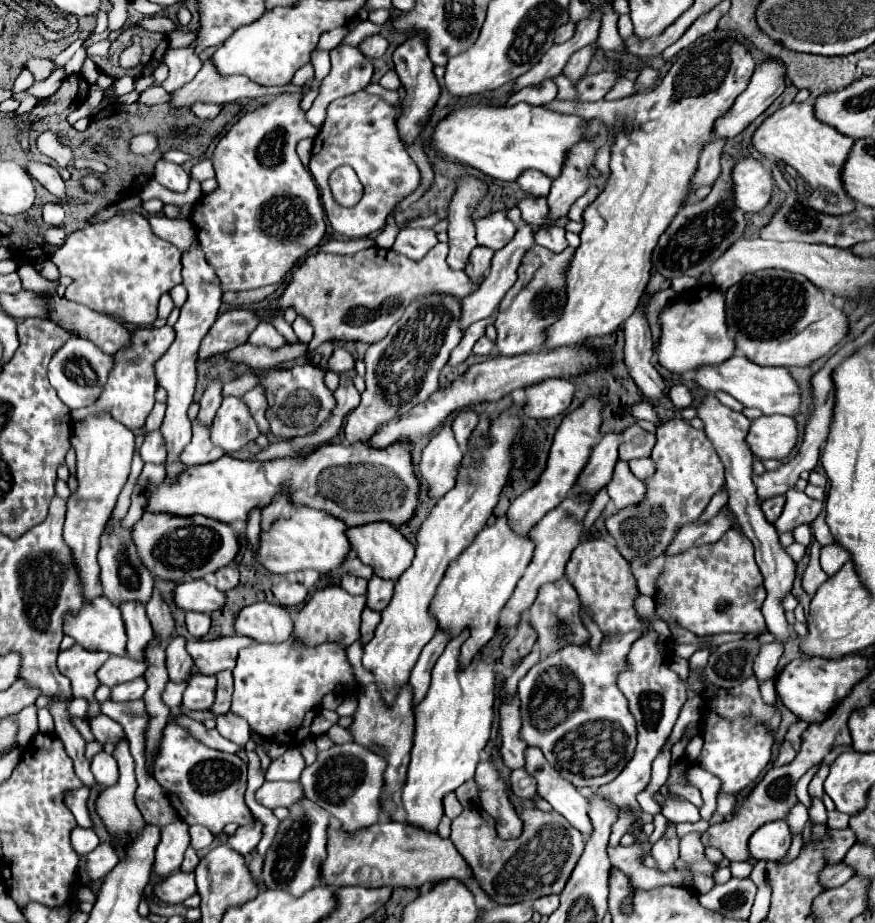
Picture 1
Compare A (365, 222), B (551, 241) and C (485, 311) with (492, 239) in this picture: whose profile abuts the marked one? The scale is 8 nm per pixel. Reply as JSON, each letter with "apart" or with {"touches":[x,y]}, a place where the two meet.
{"A":"apart","B":"apart","C":{"touches":[507,243]}}

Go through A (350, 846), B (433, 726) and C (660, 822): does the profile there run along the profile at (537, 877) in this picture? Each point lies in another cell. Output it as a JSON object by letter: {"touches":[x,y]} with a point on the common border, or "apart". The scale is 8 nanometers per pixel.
{"A":{"touches":[462,856]},"B":{"touches":[462,784]},"C":"apart"}

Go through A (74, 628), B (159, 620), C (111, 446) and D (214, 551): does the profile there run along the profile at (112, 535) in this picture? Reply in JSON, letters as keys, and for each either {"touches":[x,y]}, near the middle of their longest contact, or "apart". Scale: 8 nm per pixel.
{"A":{"touches":[110,600]},"B":{"touches":[150,596]},"C":{"touches":[97,559]},"D":{"touches":[140,556]}}

